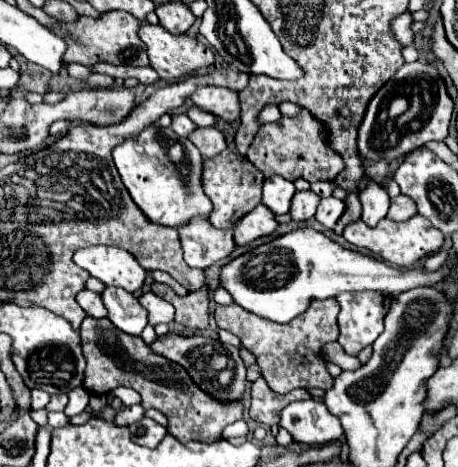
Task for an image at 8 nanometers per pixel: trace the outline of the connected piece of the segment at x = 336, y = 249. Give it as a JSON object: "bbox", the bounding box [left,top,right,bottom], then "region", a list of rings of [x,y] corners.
{"bbox":[220,228,442,324],"region":[[[298,228],[222,266],[220,286],[226,288],[244,310],[286,324],[300,316],[312,300],[334,298],[346,290],[378,290],[394,296],[418,286],[436,286],[438,278],[442,278],[442,268],[432,274],[422,268],[398,270],[368,254],[342,248],[314,228]]]}

